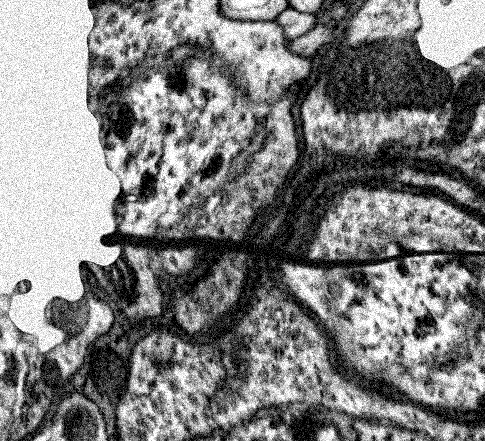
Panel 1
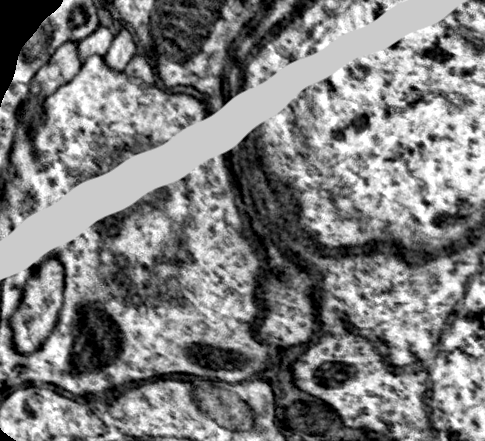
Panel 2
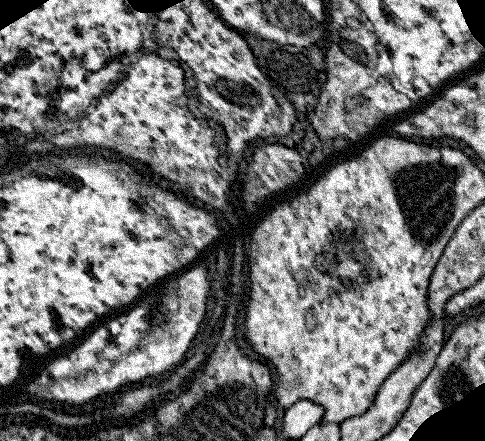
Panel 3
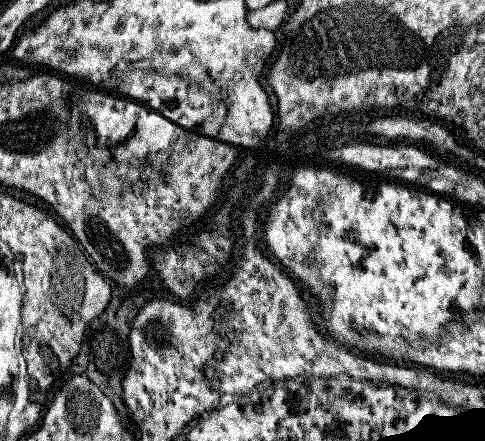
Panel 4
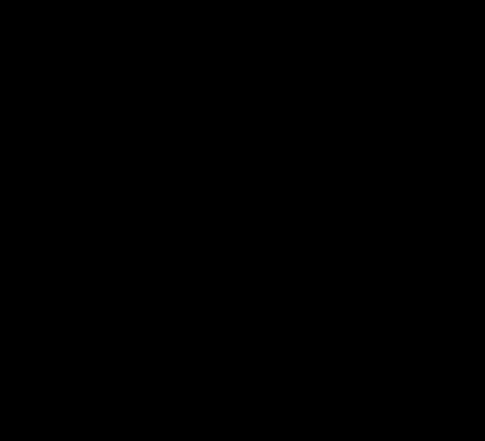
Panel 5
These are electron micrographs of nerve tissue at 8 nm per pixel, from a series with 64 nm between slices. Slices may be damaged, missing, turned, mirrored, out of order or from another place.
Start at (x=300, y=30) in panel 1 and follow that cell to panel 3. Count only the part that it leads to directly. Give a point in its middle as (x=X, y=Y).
(x=319, y=439)

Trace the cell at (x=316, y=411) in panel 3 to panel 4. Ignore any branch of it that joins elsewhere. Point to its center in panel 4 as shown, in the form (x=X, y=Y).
(x=271, y=16)

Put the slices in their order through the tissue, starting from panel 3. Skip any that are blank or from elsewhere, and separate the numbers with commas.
3, 2, 4, 1

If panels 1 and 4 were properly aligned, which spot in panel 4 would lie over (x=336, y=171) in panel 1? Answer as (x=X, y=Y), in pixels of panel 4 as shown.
(x=312, y=144)

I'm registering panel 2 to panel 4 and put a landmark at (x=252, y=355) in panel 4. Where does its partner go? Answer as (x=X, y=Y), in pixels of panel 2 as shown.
(x=408, y=318)

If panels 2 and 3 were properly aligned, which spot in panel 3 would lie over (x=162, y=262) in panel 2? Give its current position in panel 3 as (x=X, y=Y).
(x=334, y=237)

